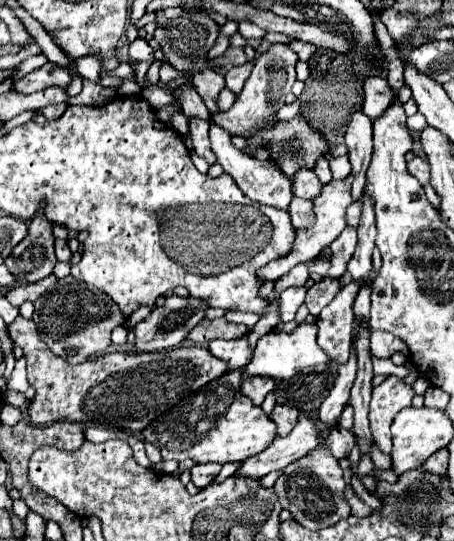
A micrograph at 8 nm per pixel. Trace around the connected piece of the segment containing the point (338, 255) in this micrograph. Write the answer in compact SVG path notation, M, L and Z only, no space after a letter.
M346 227L340 237L334 239L334 243L330 245L332 257L330 257L330 269L326 273L328 279L340 279L346 273L346 265L352 259L356 249L356 229L354 227Z

